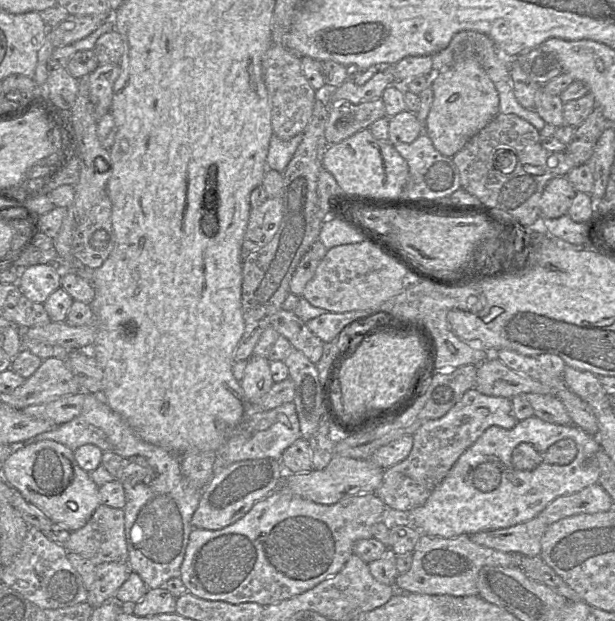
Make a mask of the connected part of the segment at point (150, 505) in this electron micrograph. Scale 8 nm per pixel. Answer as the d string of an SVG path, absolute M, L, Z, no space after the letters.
M85 394L81 413L69 422L60 424L52 430L40 433L25 443L53 440L74 451L85 444L93 444L103 452L113 452L123 459L121 478L124 488L125 506L124 530L128 550L127 563L132 572L137 573L149 589L165 587L169 579L180 578L180 567L184 559L189 535L193 527L191 518L198 507L203 489L187 485L181 474L179 457L175 454L139 438L125 419L112 411L99 395Z

